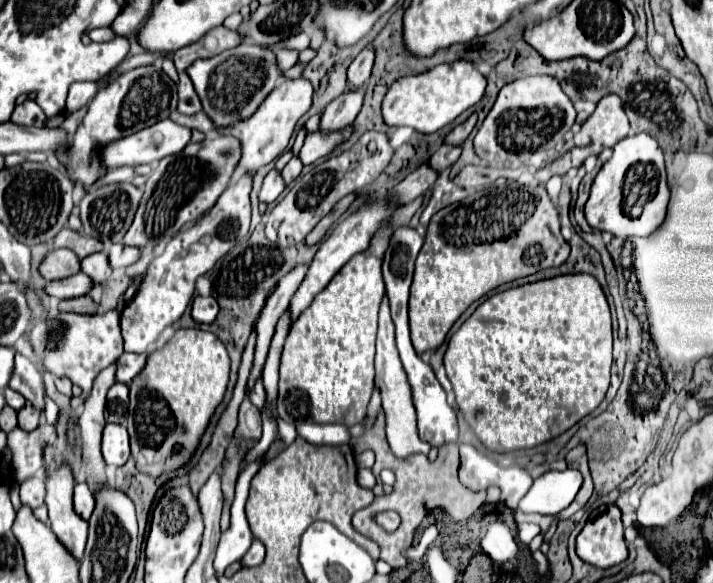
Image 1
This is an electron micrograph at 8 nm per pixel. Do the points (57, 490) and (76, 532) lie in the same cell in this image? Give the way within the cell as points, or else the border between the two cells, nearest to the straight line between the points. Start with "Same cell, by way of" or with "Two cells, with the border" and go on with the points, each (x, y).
Same cell, by way of (66, 511)

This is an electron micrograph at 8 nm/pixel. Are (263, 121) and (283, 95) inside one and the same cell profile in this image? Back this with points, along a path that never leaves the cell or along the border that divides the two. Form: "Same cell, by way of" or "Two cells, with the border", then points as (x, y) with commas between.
Same cell, by way of (274, 106)

